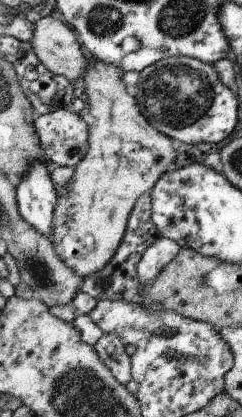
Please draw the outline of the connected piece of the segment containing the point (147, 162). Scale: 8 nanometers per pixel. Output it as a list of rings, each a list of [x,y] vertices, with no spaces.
[[[90,56],[88,58],[87,69],[83,75],[86,87],[83,97],[95,122],[87,129],[89,149],[85,157],[74,166],[73,177],[63,186],[57,187],[57,201],[55,211],[53,211],[53,234],[51,235],[54,250],[59,259],[83,278],[97,273],[97,270],[103,269],[109,263],[123,239],[135,202],[144,193],[150,193],[159,177],[167,173],[169,166],[177,159],[177,151],[173,149],[173,140],[161,131],[157,131],[143,117],[137,105],[137,99],[127,93],[127,86],[122,80],[125,71]]]

